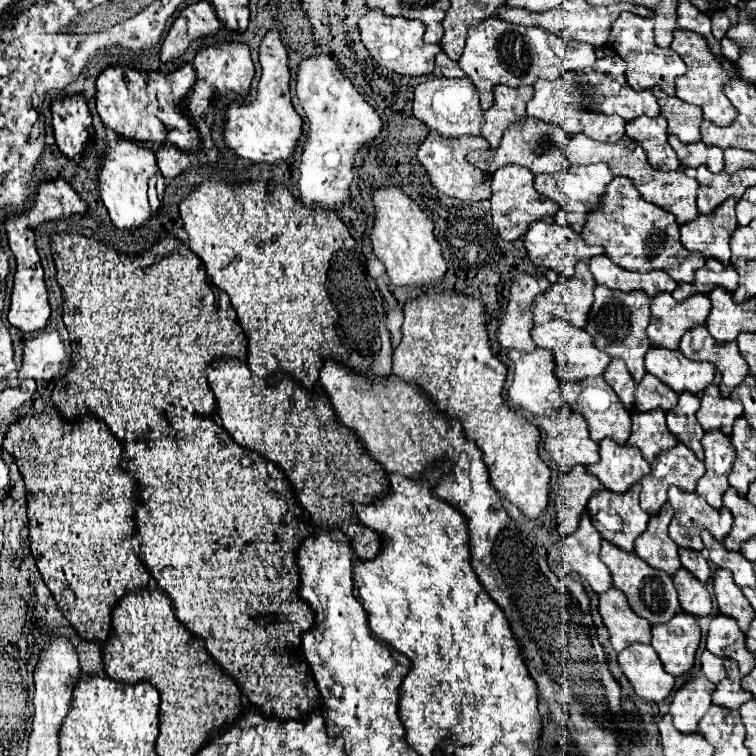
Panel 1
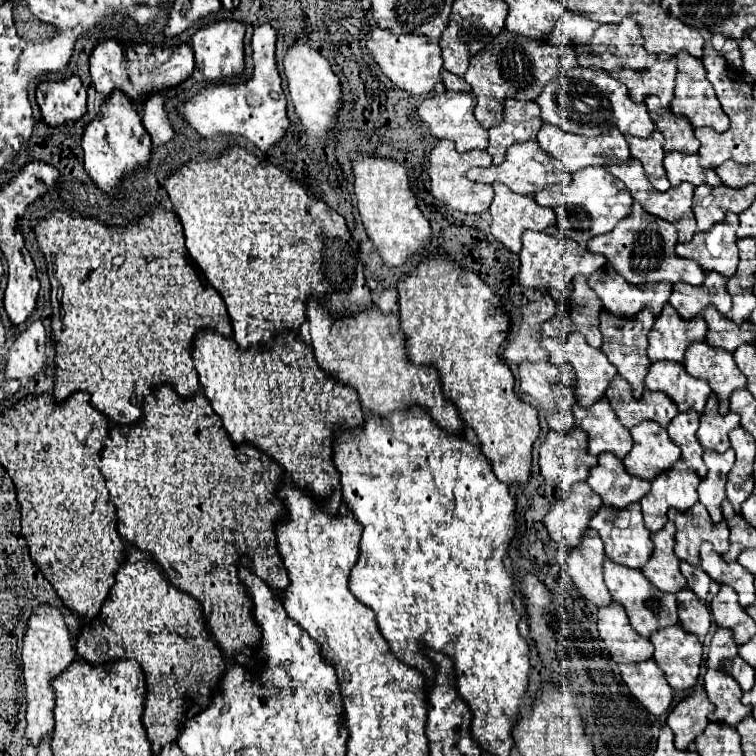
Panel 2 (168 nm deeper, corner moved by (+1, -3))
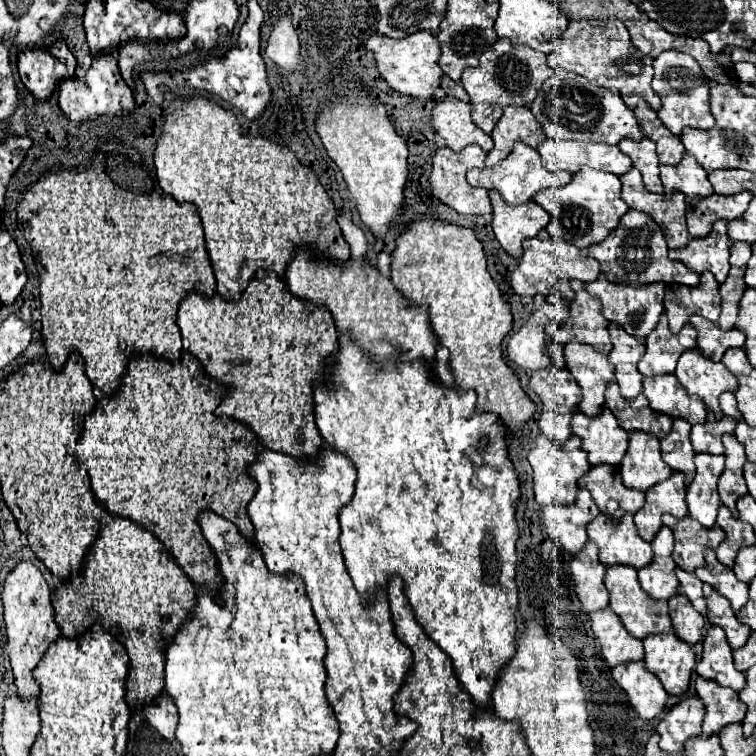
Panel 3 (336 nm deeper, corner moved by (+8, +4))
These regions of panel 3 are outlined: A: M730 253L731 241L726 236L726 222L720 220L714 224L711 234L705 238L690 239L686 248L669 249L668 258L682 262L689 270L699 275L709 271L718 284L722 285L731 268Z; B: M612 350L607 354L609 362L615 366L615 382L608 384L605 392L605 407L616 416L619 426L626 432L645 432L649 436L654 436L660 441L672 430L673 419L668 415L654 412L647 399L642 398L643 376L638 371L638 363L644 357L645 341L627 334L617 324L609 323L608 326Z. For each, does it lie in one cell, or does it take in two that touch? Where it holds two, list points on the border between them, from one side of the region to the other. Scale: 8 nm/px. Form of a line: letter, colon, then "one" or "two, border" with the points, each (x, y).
A: one
B: two, border (615, 381), (619, 393), (624, 398), (633, 399), (640, 396)

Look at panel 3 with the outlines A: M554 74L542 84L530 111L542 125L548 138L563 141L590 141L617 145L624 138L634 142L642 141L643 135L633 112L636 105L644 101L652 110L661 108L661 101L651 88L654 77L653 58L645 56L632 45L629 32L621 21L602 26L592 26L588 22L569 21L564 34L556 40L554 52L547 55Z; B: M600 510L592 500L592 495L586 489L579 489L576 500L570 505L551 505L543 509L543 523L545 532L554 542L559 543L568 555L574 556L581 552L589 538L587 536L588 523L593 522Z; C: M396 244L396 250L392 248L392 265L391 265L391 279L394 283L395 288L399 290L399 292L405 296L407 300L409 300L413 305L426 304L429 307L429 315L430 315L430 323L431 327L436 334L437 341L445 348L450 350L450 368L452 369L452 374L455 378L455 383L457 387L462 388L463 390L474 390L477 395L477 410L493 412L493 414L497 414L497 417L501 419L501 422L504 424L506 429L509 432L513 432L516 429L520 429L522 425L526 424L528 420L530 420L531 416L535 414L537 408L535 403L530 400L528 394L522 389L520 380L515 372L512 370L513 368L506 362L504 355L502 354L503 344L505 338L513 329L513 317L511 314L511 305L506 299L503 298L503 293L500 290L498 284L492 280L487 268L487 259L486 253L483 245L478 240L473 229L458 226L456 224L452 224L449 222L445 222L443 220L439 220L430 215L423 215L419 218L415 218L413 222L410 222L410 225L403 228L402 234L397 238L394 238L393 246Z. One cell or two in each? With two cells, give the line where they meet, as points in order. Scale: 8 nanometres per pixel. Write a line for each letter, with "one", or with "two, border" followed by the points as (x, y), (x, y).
A: two, border (554, 71), (563, 68), (578, 73), (593, 84), (615, 90), (621, 100), (632, 110)
B: one
C: one

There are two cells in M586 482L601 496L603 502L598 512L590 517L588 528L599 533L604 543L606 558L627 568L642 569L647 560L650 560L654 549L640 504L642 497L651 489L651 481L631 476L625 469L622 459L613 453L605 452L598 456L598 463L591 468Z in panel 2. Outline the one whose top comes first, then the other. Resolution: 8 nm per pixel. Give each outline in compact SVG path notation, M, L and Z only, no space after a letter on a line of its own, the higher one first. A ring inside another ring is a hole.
M601 453L586 480L608 508L623 509L641 502L651 489L651 481L631 476L623 460L613 453Z
M636 502L623 509L608 508L603 505L598 512L593 513L588 523L588 528L599 533L604 543L604 553L608 560L615 564L625 565L627 568L642 569L650 560L654 549L650 539L649 529L643 520L641 504Z

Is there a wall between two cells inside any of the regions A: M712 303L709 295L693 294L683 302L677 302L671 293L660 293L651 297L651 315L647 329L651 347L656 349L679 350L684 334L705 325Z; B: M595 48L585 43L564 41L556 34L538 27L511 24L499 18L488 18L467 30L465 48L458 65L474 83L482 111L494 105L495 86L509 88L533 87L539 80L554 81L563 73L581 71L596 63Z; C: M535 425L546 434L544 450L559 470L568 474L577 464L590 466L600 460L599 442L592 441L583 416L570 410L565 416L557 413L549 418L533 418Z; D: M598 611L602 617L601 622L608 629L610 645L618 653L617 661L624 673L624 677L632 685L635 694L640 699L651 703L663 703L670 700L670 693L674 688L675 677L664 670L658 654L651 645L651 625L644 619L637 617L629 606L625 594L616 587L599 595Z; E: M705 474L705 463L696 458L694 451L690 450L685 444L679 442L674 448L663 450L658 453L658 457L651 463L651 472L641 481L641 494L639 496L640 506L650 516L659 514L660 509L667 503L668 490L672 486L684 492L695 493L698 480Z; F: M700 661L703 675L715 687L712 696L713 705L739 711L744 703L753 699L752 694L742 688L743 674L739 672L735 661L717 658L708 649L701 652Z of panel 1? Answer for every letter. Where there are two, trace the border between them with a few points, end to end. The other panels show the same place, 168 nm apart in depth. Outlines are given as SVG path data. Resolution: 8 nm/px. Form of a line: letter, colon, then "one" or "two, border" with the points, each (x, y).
A: one
B: one
C: one
D: two, border (650, 644), (634, 642), (618, 653)
E: one
F: one

